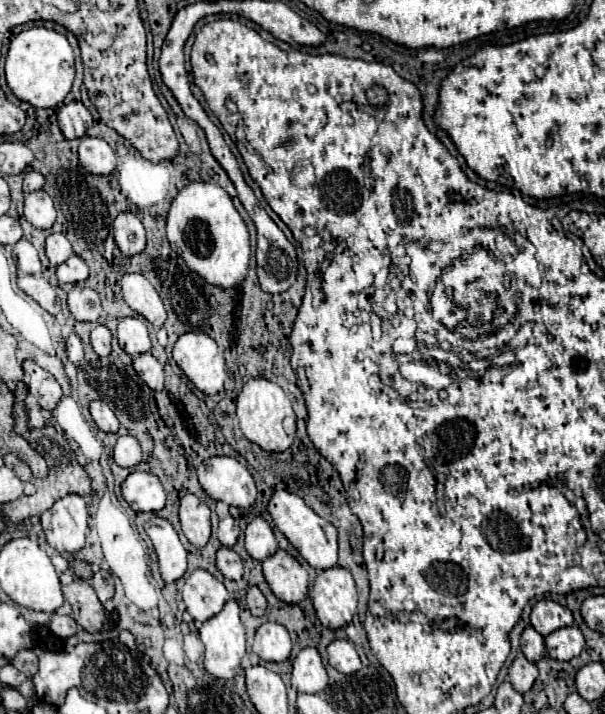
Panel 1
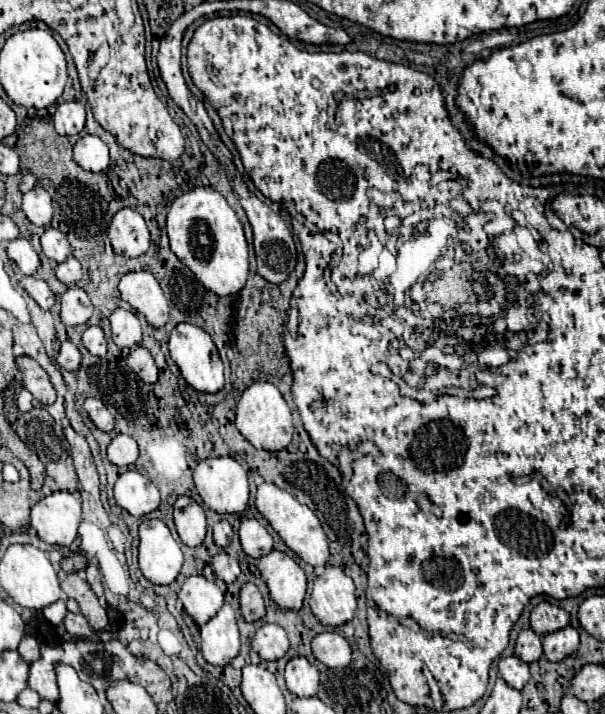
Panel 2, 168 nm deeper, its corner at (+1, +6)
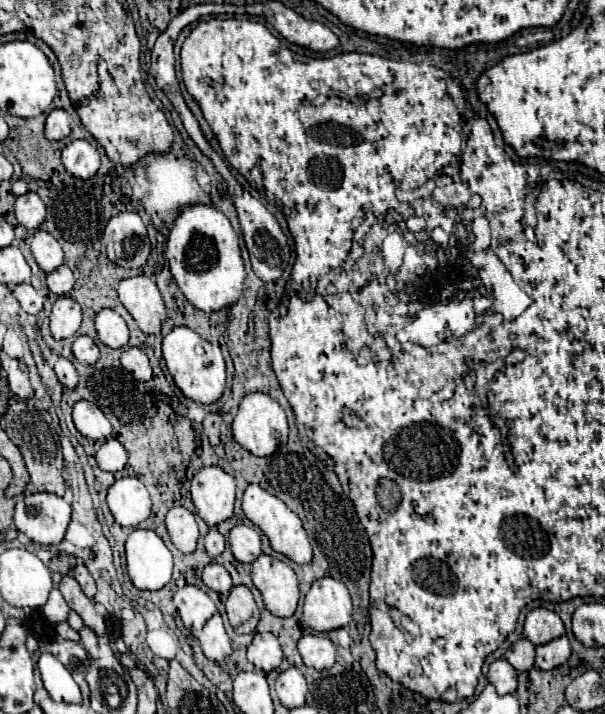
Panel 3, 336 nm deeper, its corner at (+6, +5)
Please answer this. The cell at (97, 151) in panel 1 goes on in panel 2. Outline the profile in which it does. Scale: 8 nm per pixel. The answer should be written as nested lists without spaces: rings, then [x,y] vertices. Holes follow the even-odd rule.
[[[83,135],[73,145],[73,159],[79,167],[101,173],[109,167],[109,147],[97,135]]]

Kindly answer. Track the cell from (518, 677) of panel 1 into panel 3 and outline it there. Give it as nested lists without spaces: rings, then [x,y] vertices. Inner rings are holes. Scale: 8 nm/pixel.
[[[496,660],[490,664],[490,670],[486,674],[488,682],[496,688],[496,692],[500,696],[504,694],[514,694],[516,692],[516,678],[518,678],[518,672],[504,660]]]

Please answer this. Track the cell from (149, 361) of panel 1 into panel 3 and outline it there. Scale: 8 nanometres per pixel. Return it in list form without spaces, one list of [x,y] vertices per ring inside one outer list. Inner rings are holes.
[[[124,348],[120,362],[122,362],[122,368],[126,372],[130,372],[136,380],[146,382],[152,378],[152,368],[150,368],[148,356],[140,348]]]

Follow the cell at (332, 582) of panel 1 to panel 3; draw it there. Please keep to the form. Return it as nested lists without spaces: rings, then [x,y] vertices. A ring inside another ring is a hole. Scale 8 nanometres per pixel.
[[[320,578],[304,598],[302,622],[314,632],[330,632],[352,620],[352,600],[340,580]]]

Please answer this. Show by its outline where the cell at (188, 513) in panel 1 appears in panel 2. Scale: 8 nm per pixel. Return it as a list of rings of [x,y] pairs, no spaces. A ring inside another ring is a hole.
[[[181,495],[173,505],[173,517],[175,517],[175,527],[179,533],[179,539],[185,545],[197,547],[203,543],[205,529],[207,529],[205,511],[195,499]]]

